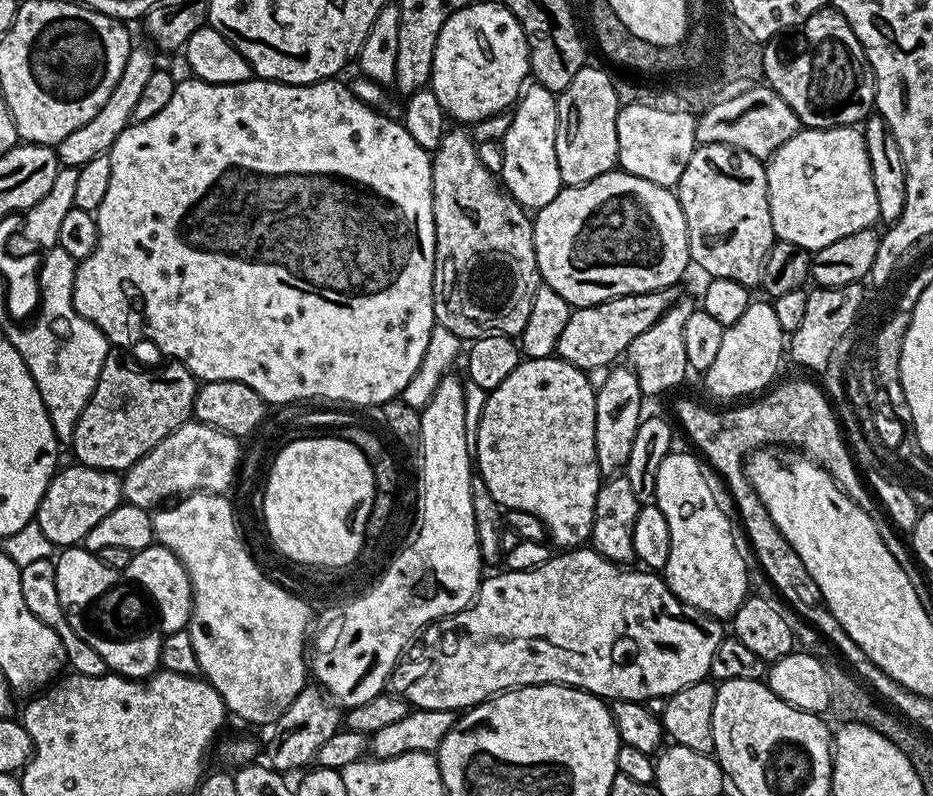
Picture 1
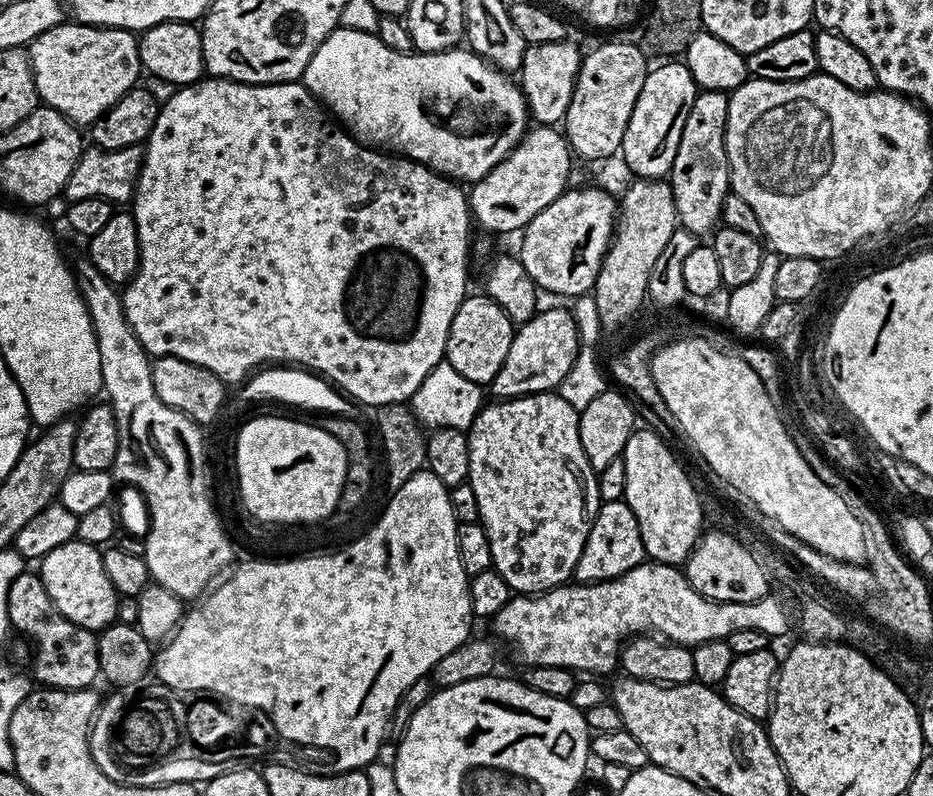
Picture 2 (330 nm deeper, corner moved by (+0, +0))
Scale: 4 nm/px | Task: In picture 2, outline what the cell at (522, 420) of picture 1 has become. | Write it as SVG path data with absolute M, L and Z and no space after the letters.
M555 391L539 392L533 396L516 396L513 400L500 400L485 403L476 416L471 428L467 429L468 445L470 446L470 470L468 471L467 484L474 490L474 498L478 498L478 510L480 511L479 523L484 525L486 538L490 538L490 554L492 555L492 567L512 587L516 594L539 594L549 592L552 588L558 588L573 579L578 558L582 558L582 546L592 529L594 518L601 506L600 491L598 490L598 473L590 466L586 458L586 450L582 450L582 438L578 434L580 414L578 409L570 406L566 398L562 398Z

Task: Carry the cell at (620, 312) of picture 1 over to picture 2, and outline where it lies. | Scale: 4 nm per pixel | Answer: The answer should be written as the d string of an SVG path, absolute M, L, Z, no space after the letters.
M564 308L537 311L532 319L513 331L510 350L506 350L506 362L502 362L502 370L494 374L490 391L500 400L513 400L516 396L533 396L559 389L579 353L580 335L575 315Z

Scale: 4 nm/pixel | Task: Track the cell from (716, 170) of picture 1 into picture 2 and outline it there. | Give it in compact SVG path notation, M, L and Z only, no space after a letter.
M697 91L694 106L686 114L686 126L682 126L682 138L678 142L678 154L674 154L670 183L676 207L679 227L688 232L711 233L721 223L720 211L724 199L730 195L728 159L724 149L726 118L728 117L726 92Z

